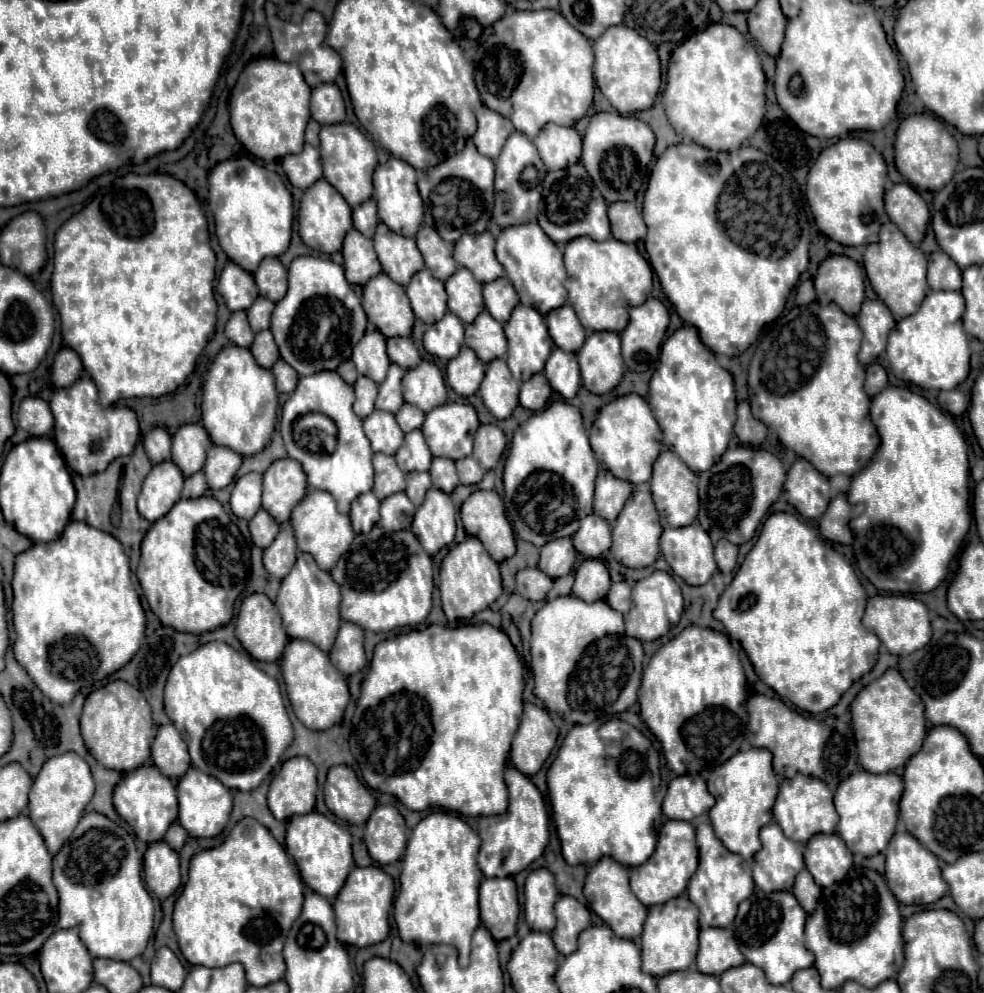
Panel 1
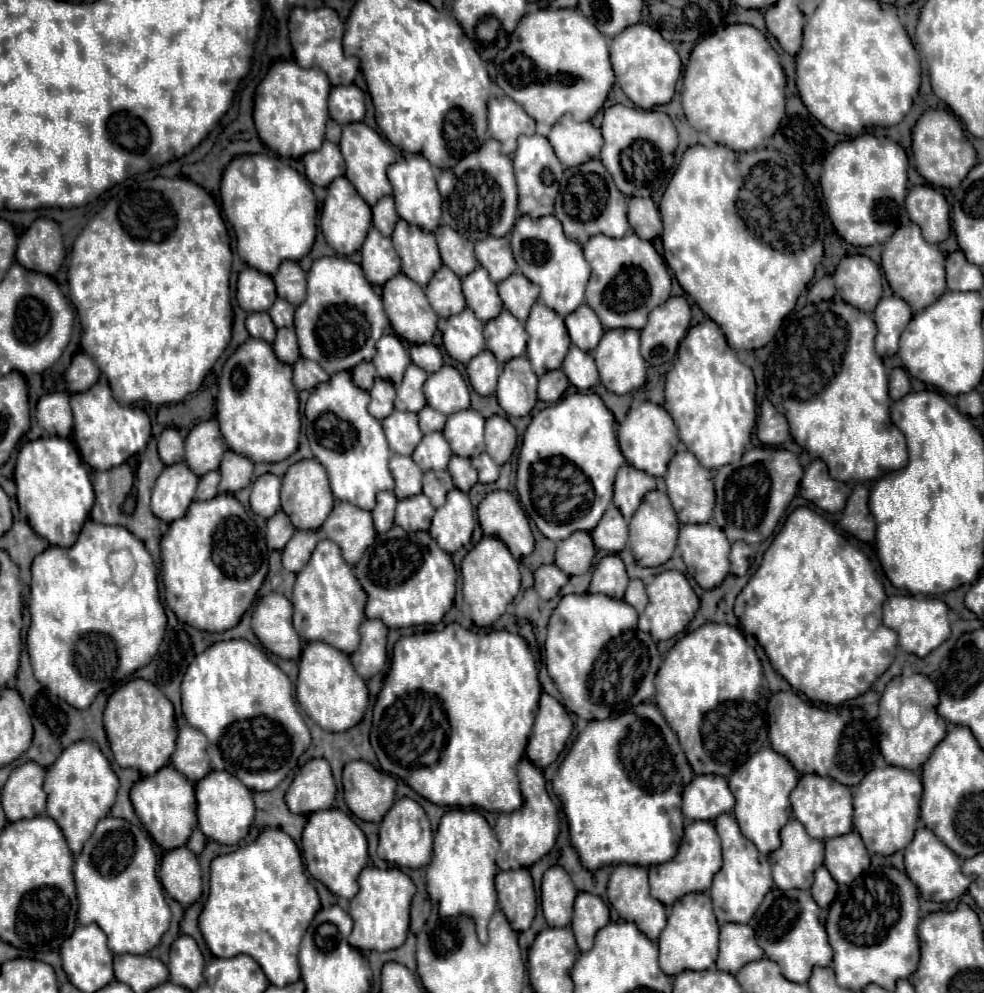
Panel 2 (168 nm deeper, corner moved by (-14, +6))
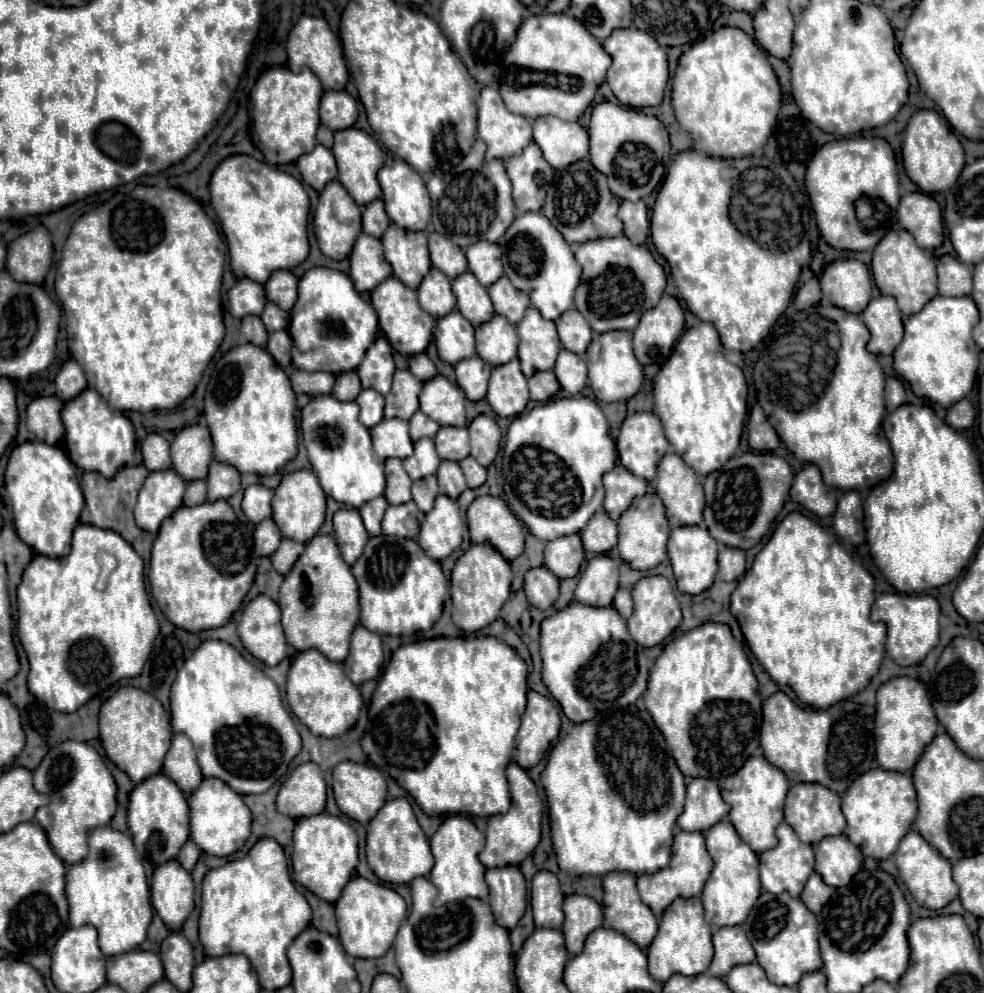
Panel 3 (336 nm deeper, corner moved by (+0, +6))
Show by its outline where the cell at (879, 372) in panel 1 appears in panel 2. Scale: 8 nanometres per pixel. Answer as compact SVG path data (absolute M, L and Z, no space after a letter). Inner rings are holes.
M894 368L890 372L890 398L896 402L910 392L910 378L904 368Z

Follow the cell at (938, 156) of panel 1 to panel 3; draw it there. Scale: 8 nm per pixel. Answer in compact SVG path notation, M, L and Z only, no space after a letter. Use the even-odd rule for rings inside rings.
M918 110L916 114L912 114L912 118L908 120L908 126L904 130L902 162L904 162L904 170L906 170L908 178L912 182L916 182L918 188L922 188L928 194L944 192L944 190L952 188L952 184L956 184L956 176L960 176L960 172L964 168L964 150L962 150L962 144L958 142L958 138L952 134L948 122L936 110Z

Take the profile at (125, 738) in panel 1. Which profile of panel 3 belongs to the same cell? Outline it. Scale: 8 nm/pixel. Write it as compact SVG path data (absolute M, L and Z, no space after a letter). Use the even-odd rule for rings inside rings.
M134 686L118 688L102 704L98 714L98 726L106 756L120 770L124 770L134 784L162 770L162 760L170 748L172 728L170 728L170 716L166 716L166 710L152 694Z

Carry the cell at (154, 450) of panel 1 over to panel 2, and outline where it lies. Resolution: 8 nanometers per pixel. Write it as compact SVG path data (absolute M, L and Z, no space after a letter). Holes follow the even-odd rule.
M166 428L158 438L158 454L166 466L176 464L184 456L184 442L176 428Z

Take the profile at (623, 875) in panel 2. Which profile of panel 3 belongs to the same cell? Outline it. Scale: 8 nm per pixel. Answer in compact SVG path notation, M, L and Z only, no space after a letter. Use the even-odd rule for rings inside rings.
M610 872L602 880L602 888L604 888L604 898L602 898L604 902L602 904L604 904L606 926L622 932L632 942L636 942L642 950L646 950L658 932L658 920L652 914L652 910L640 900L638 890L636 890L636 876L628 874L628 872Z

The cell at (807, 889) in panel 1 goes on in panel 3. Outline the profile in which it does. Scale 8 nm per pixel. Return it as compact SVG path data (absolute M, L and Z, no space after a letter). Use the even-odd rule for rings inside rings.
M812 872L812 876L808 878L804 892L800 896L800 900L804 900L804 904L808 906L810 912L818 914L822 910L822 906L830 900L832 896L832 888L828 888L828 884L824 884L824 880L820 880L820 876L816 872Z

